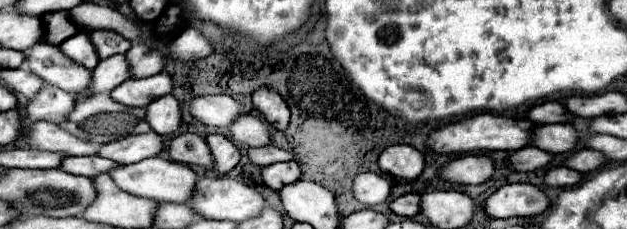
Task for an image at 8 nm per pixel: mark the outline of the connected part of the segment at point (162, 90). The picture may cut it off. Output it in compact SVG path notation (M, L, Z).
M161 71L147 79L127 79L111 91L111 99L127 107L145 107L153 99L171 93L171 87L171 77Z

